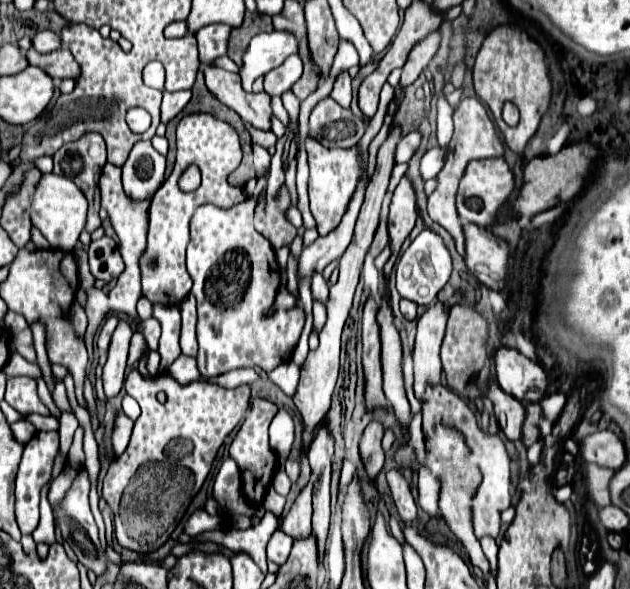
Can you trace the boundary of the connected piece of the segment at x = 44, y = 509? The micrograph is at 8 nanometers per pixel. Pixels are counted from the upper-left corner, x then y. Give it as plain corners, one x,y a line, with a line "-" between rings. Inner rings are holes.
52,480
42,488
40,500
40,524
34,530
34,540
36,542
46,542
46,544
56,543
54,518
52,518
52,508
48,504
47,494

